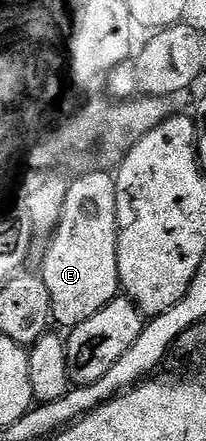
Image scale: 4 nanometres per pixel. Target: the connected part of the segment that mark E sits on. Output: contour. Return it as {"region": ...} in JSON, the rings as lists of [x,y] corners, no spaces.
{"region":[[[108,170],[88,172],[85,175],[78,175],[72,180],[67,189],[66,200],[63,203],[62,215],[59,217],[57,228],[54,229],[51,238],[48,240],[49,248],[45,251],[45,260],[41,263],[39,274],[41,280],[47,285],[47,293],[51,297],[51,319],[54,324],[62,323],[65,329],[72,329],[87,321],[87,317],[95,317],[99,309],[103,309],[112,299],[118,298],[121,282],[119,281],[119,265],[117,264],[117,180]]]}

